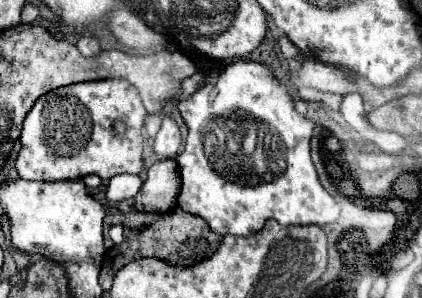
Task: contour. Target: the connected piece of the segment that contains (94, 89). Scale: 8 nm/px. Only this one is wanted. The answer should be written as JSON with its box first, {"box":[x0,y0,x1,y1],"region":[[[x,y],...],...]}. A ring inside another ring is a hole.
{"box":[16,78,146,180],"region":[[[122,78],[80,82],[56,88],[36,100],[28,112],[16,172],[24,180],[78,180],[96,174],[108,180],[116,174],[140,174],[142,170],[142,128],[146,108],[132,84]],[[116,118],[128,118],[124,134],[114,132]]]}

